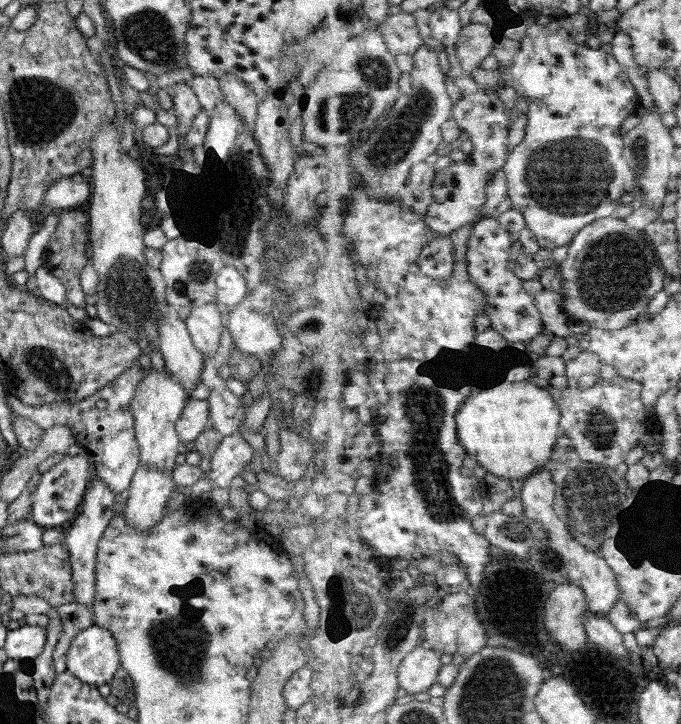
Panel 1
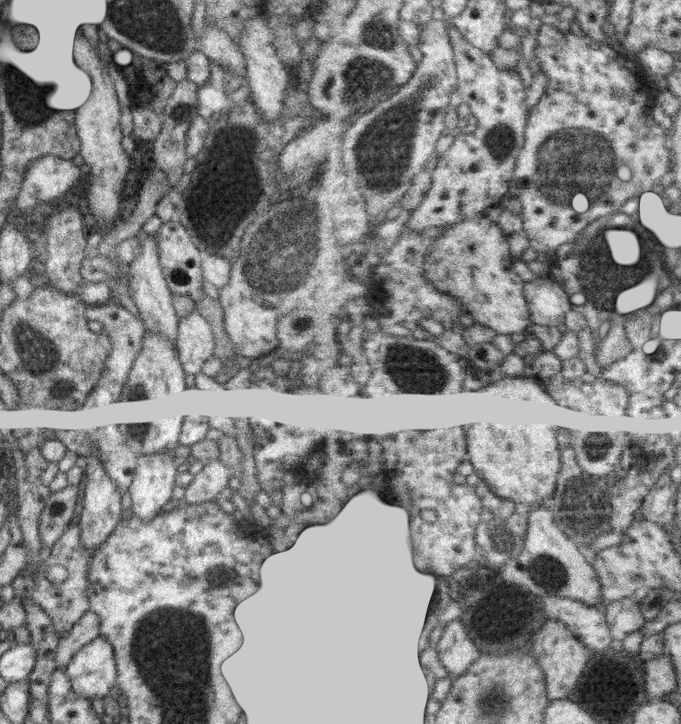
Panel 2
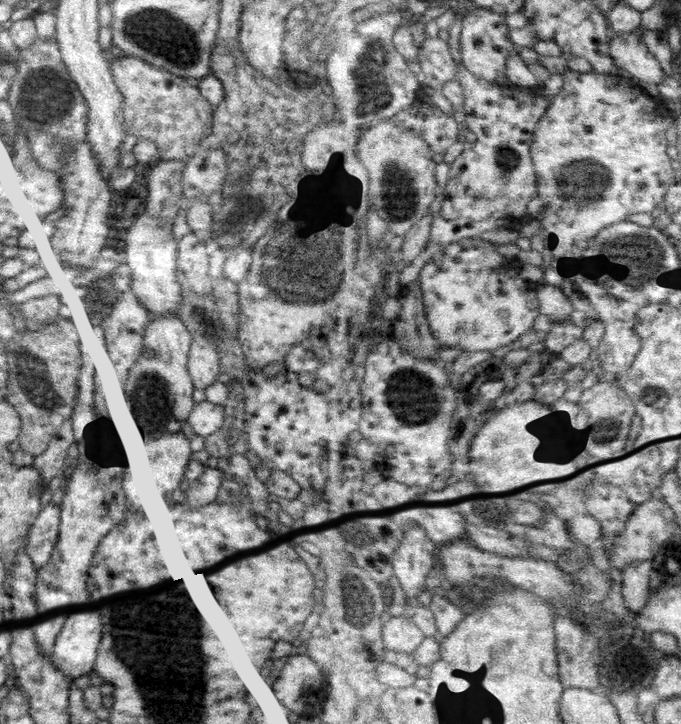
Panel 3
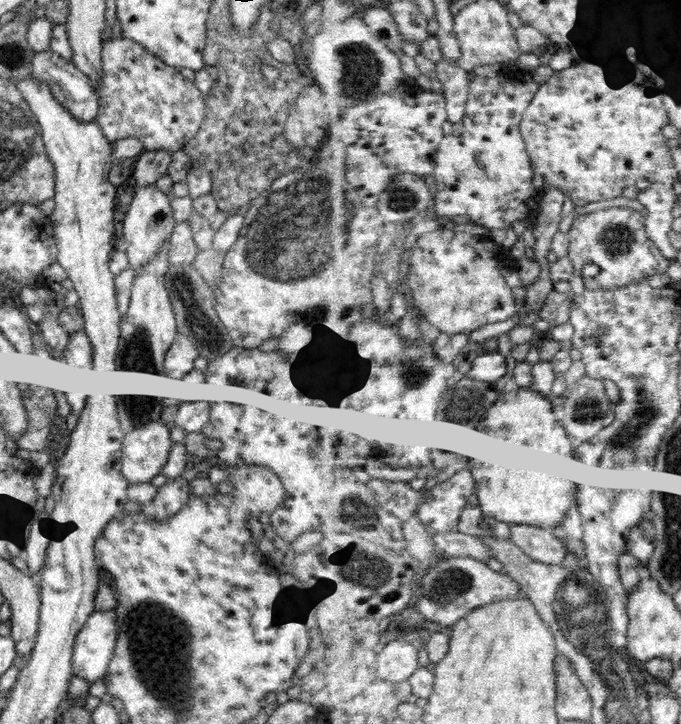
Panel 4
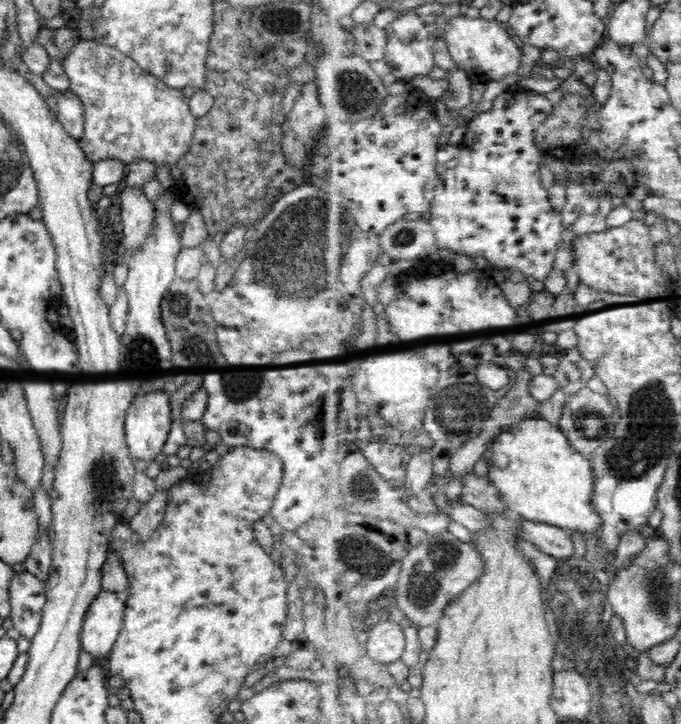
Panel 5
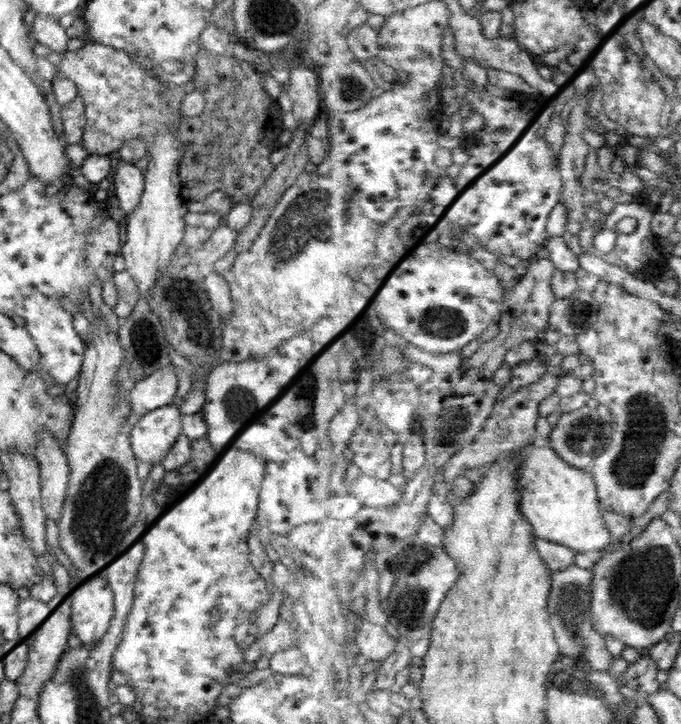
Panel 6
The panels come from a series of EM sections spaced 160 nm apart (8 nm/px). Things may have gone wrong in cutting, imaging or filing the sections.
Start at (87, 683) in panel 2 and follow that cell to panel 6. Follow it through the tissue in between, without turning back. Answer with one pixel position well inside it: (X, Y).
(91, 606)

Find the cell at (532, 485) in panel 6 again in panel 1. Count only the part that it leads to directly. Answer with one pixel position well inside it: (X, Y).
(510, 428)

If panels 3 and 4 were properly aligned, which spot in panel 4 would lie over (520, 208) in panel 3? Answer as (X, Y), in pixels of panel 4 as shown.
(510, 191)

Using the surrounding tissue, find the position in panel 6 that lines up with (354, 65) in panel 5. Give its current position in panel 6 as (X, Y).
(356, 60)

